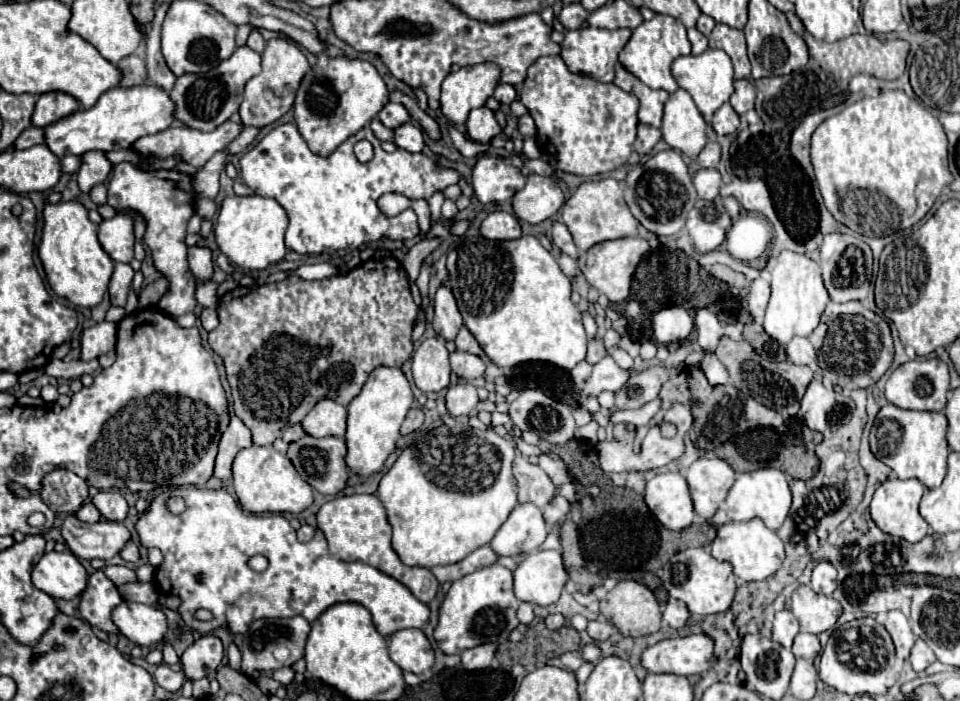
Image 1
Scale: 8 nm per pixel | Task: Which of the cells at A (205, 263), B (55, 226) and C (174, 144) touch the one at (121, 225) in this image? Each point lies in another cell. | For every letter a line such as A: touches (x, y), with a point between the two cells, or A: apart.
A: apart
B: touches (102, 246)
C: apart

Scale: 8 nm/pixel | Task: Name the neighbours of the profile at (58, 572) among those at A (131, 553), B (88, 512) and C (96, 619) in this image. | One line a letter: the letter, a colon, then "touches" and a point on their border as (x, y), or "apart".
A: apart
B: apart
C: touches (86, 586)

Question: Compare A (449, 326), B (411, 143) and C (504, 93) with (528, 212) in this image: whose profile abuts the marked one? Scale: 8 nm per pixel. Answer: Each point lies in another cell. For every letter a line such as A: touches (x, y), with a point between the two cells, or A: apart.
A: apart
B: apart
C: apart

